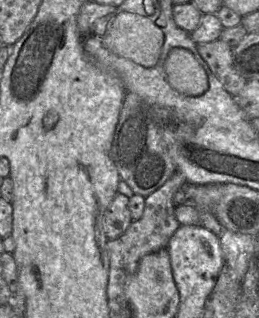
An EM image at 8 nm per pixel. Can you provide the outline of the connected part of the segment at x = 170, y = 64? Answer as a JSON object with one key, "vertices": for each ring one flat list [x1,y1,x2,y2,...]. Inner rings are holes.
{"vertices":[[173,49,165,61,165,75,170,87,184,97,198,97,209,88,207,71,215,75,209,65,202,65,187,49]]}

